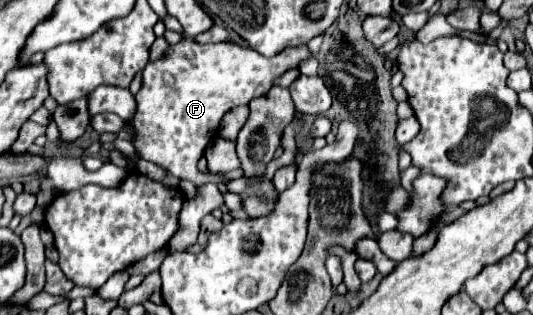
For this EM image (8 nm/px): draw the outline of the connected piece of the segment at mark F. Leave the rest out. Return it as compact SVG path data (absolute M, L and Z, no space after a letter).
M185 38L171 46L165 58L145 66L143 84L135 96L137 112L125 122L125 128L121 130L121 136L117 134L117 138L131 142L139 158L159 164L180 180L189 180L199 186L205 183L227 184L225 180L228 179L220 174L204 174L197 170L197 160L211 138L215 138L223 114L263 96L273 88L277 78L291 68L299 68L299 64L307 58L311 58L307 44L285 48L273 58L267 58L253 48L233 42L197 44L193 38Z

